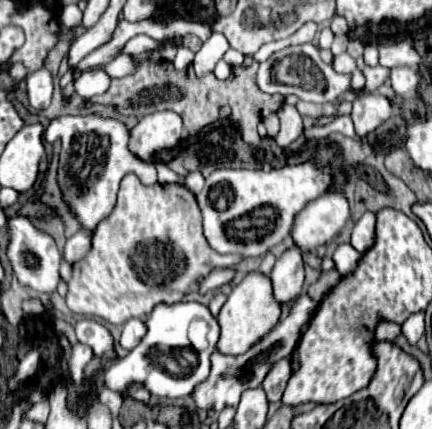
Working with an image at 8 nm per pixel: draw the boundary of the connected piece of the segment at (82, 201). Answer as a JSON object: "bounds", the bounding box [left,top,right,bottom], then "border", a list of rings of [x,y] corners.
{"bounds":[45,114,157,234],"border":[[[95,114],[61,116],[49,122],[45,134],[49,134],[47,140],[53,140],[55,136],[61,138],[63,146],[59,154],[57,182],[63,200],[81,224],[81,230],[87,230],[89,234],[93,234],[97,224],[111,214],[116,204],[119,182],[126,174],[135,173],[144,185],[157,183],[157,168],[154,162],[135,160],[128,149],[129,131],[119,120],[101,118]]]}

